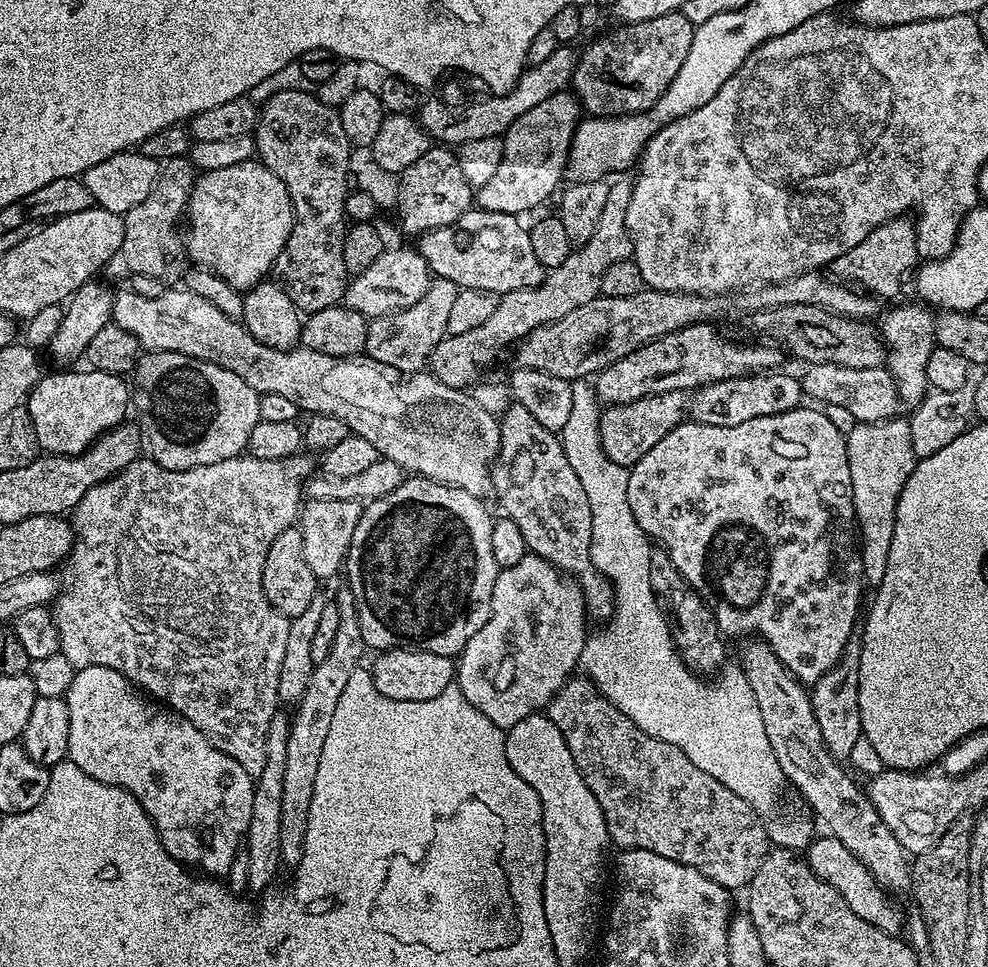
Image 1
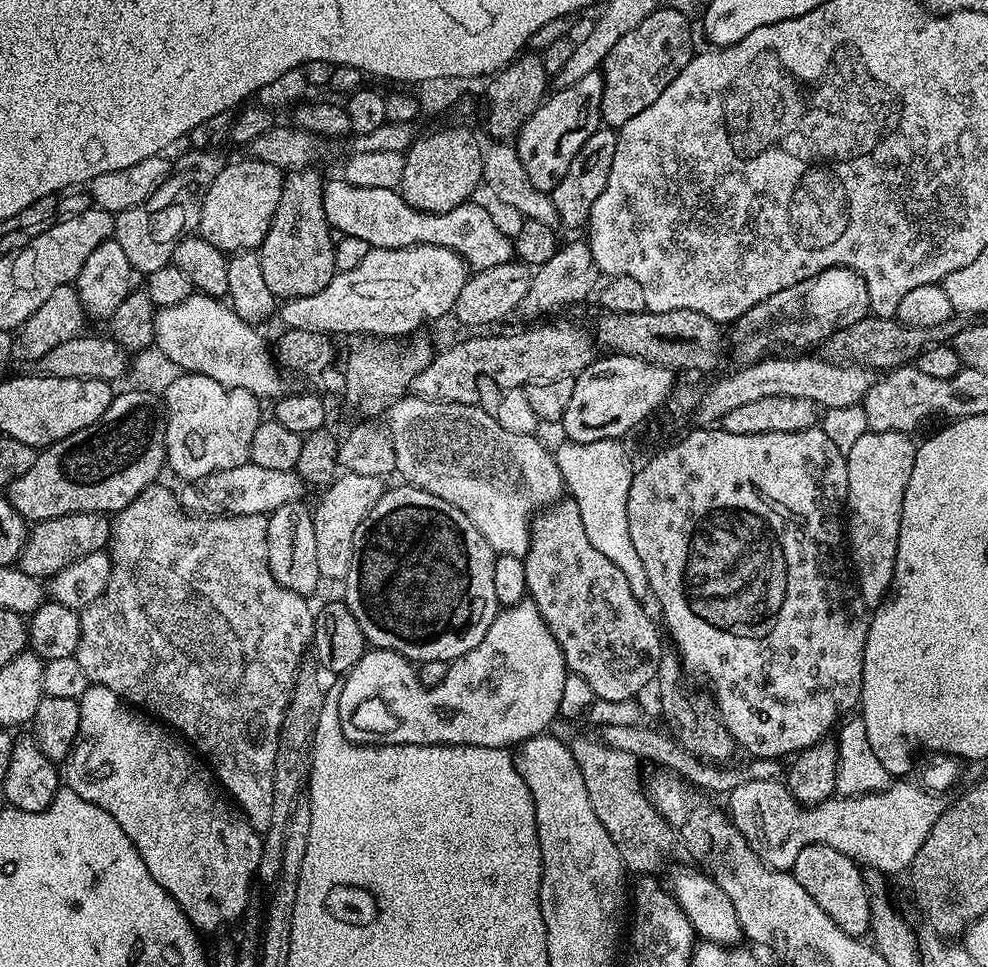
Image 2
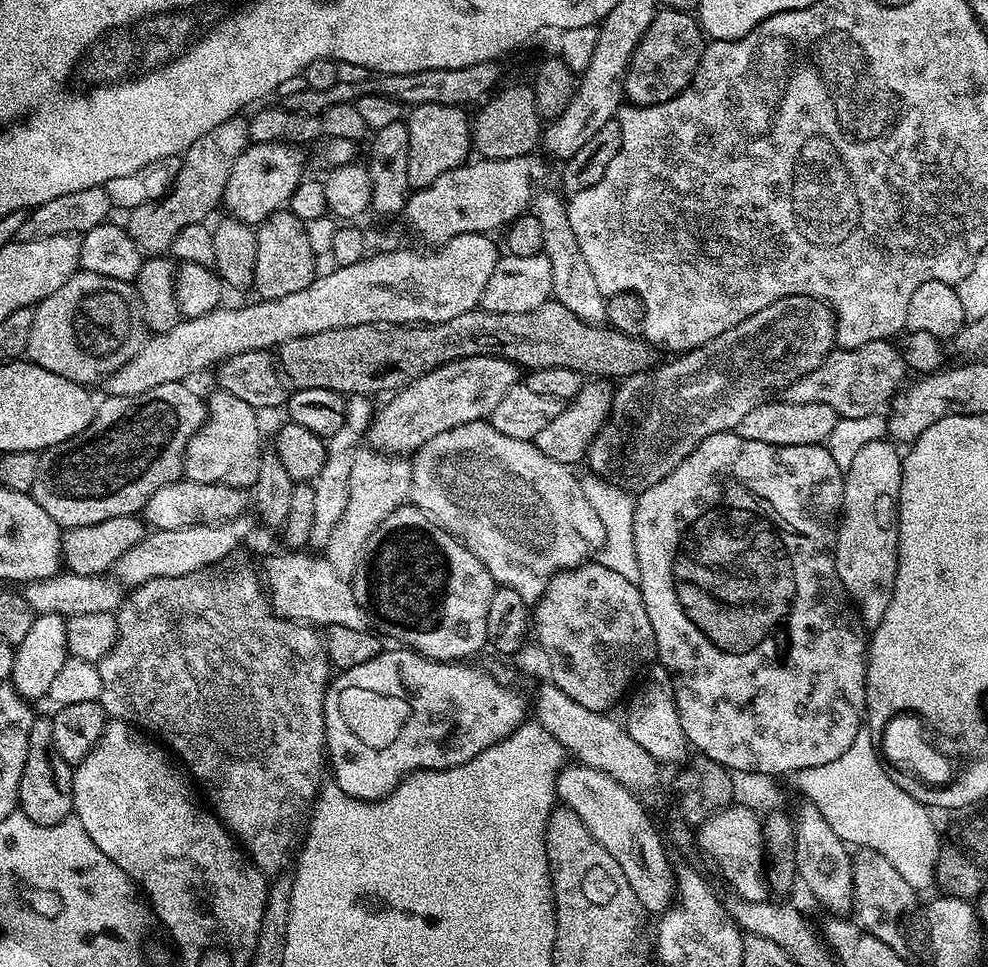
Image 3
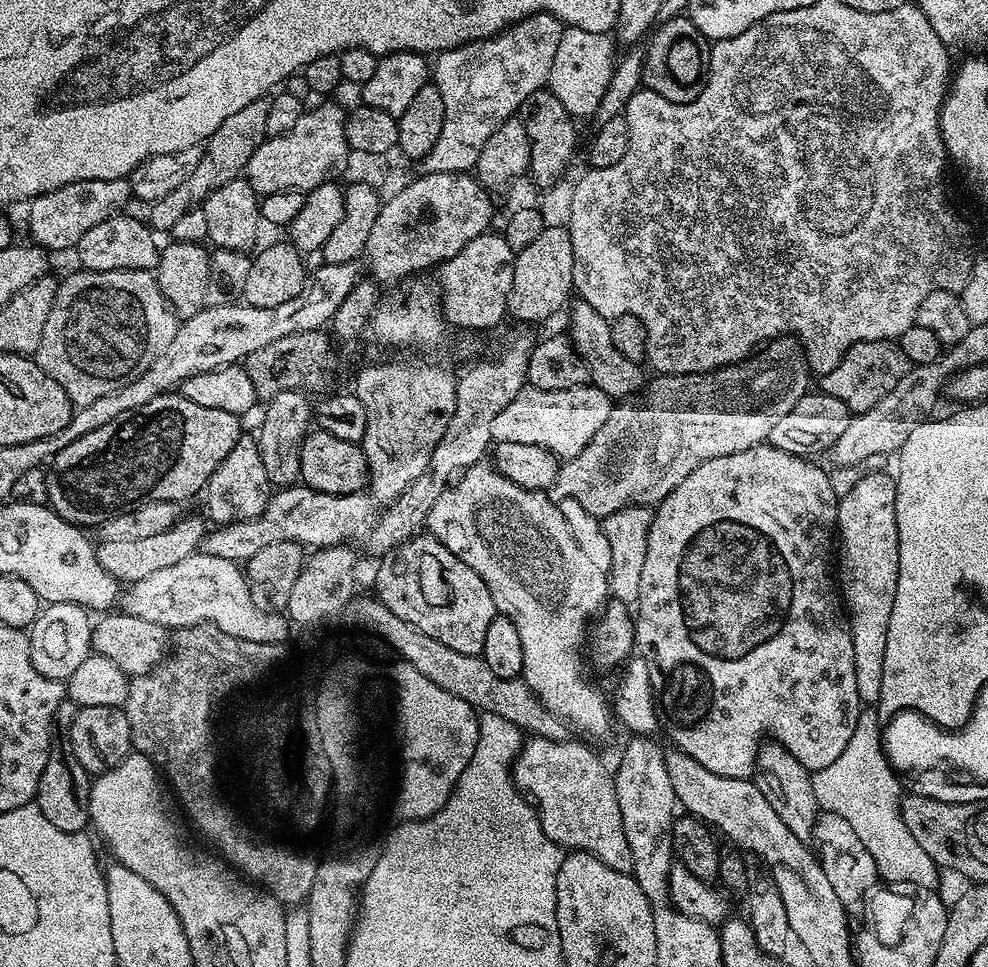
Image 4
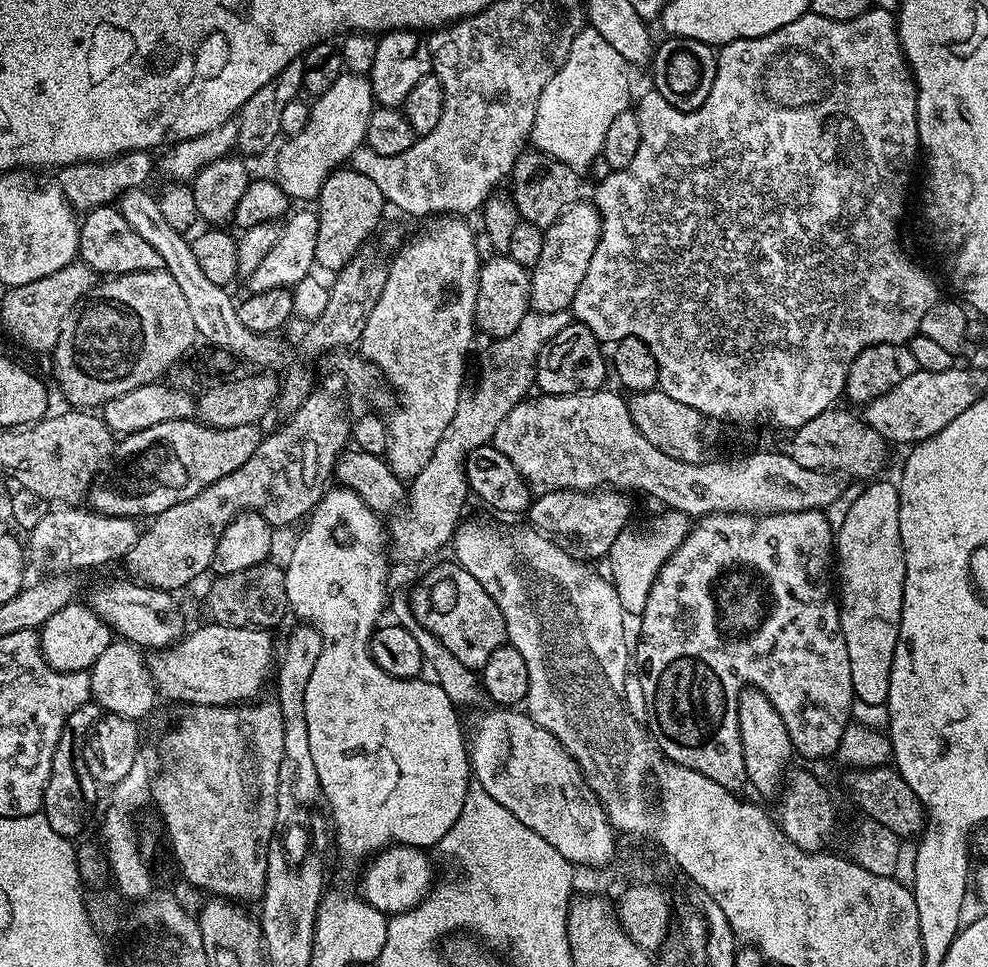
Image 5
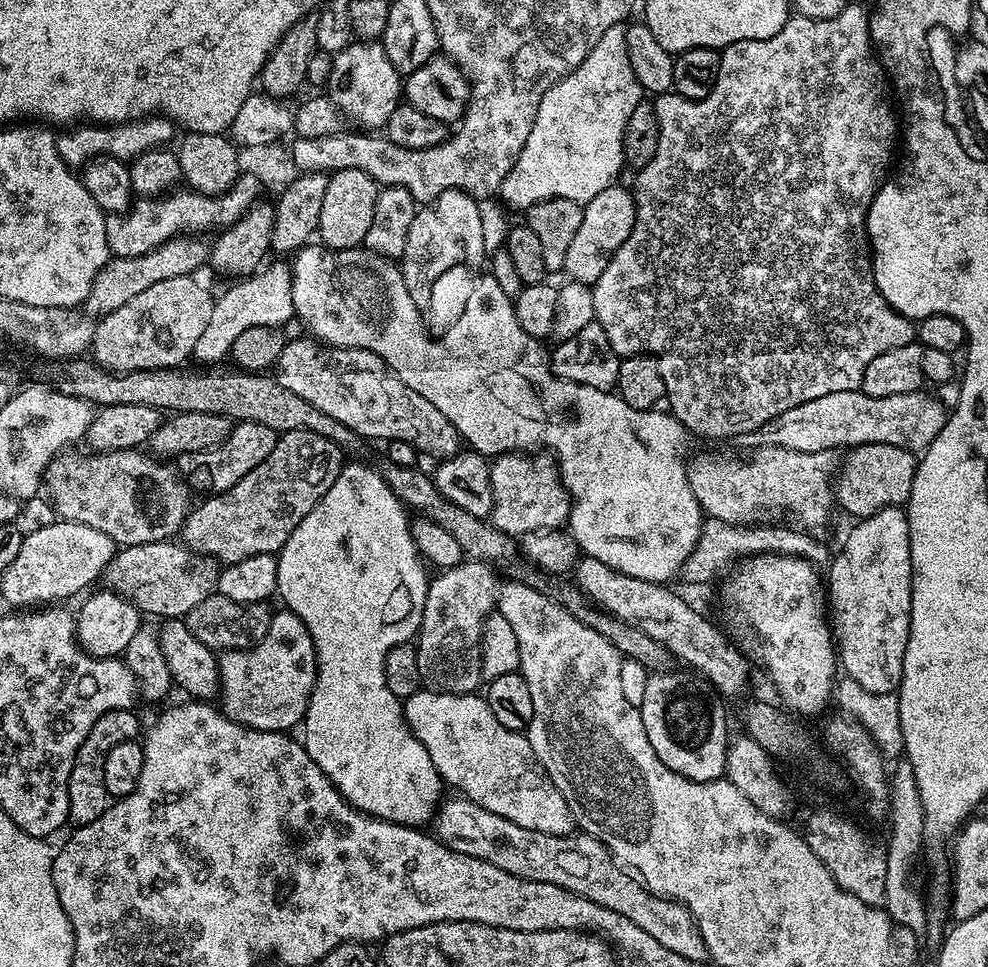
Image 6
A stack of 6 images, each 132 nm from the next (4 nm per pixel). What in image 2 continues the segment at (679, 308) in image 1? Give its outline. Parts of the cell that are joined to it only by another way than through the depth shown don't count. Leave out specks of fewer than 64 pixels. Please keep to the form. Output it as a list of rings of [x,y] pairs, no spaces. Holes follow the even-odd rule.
[[[544,324],[541,328],[528,328],[525,332],[512,332],[509,336],[484,335],[488,334],[469,335],[472,336],[469,340],[445,352],[437,351],[430,366],[426,366],[426,370],[414,378],[411,391],[423,400],[471,404],[477,399],[476,379],[479,376],[489,376],[500,390],[524,388],[538,380],[553,380],[563,376],[574,378],[598,356],[593,337],[591,340],[586,333],[568,324]]]

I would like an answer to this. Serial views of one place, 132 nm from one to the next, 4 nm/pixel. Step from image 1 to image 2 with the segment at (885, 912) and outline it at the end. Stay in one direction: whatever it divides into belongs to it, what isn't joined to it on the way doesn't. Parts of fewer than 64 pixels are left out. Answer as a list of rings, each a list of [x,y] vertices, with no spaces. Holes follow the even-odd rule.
[[[808,844],[802,854],[798,854],[790,871],[798,886],[802,886],[802,890],[806,890],[806,894],[810,894],[810,898],[814,898],[814,902],[818,902],[826,914],[830,914],[830,918],[842,931],[857,938],[869,935],[871,906],[866,876],[861,865],[825,844]]]

